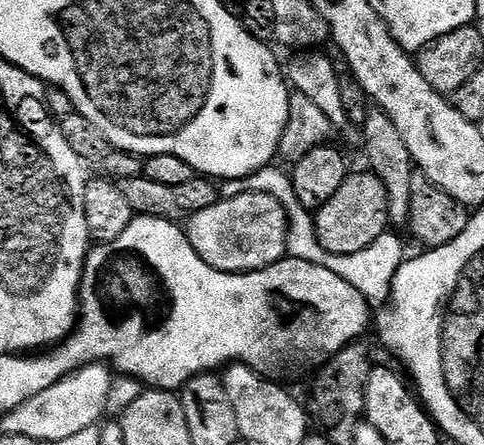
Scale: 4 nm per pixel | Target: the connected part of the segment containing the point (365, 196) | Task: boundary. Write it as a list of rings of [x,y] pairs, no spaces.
[[[370,173],[348,174],[341,189],[337,189],[337,193],[333,193],[333,197],[329,197],[329,201],[314,212],[314,217],[317,237],[321,245],[329,249],[329,253],[361,253],[361,249],[369,249],[369,245],[373,245],[377,237],[388,234],[391,218],[385,185],[377,176]]]

